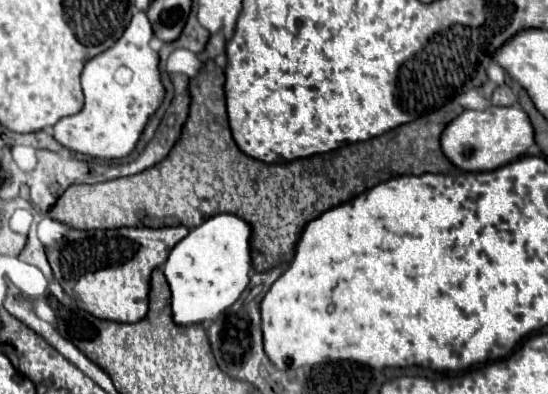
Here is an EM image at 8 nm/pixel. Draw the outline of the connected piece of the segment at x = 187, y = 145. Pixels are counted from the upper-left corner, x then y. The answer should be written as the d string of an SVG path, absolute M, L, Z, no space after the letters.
M206 61L202 71L190 79L190 115L184 125L182 137L176 143L176 147L170 151L170 155L156 165L160 173L138 173L132 177L120 177L114 181L94 183L94 185L76 185L70 187L70 191L64 191L60 197L60 203L50 209L50 217L64 221L66 225L74 229L120 229L120 227L176 227L186 225L188 229L194 229L196 225L204 223L208 217L216 213L234 213L242 217L252 227L252 249L254 249L254 267L258 271L276 267L276 265L288 265L294 259L296 243L300 241L300 235L304 227L320 217L324 211L350 201L356 193L364 193L368 187L388 181L392 177L400 175L422 175L422 173L442 173L450 171L452 163L444 157L440 147L440 135L446 129L444 119L418 119L412 123L406 123L402 127L392 129L392 133L386 133L382 137L374 137L364 143L354 143L340 147L336 151L308 157L306 161L292 161L288 167L284 165L268 165L262 161L256 161L248 155L244 155L236 141L232 139L232 131L228 125L228 113L226 113L226 97L224 97L224 69L220 69L214 61Z

